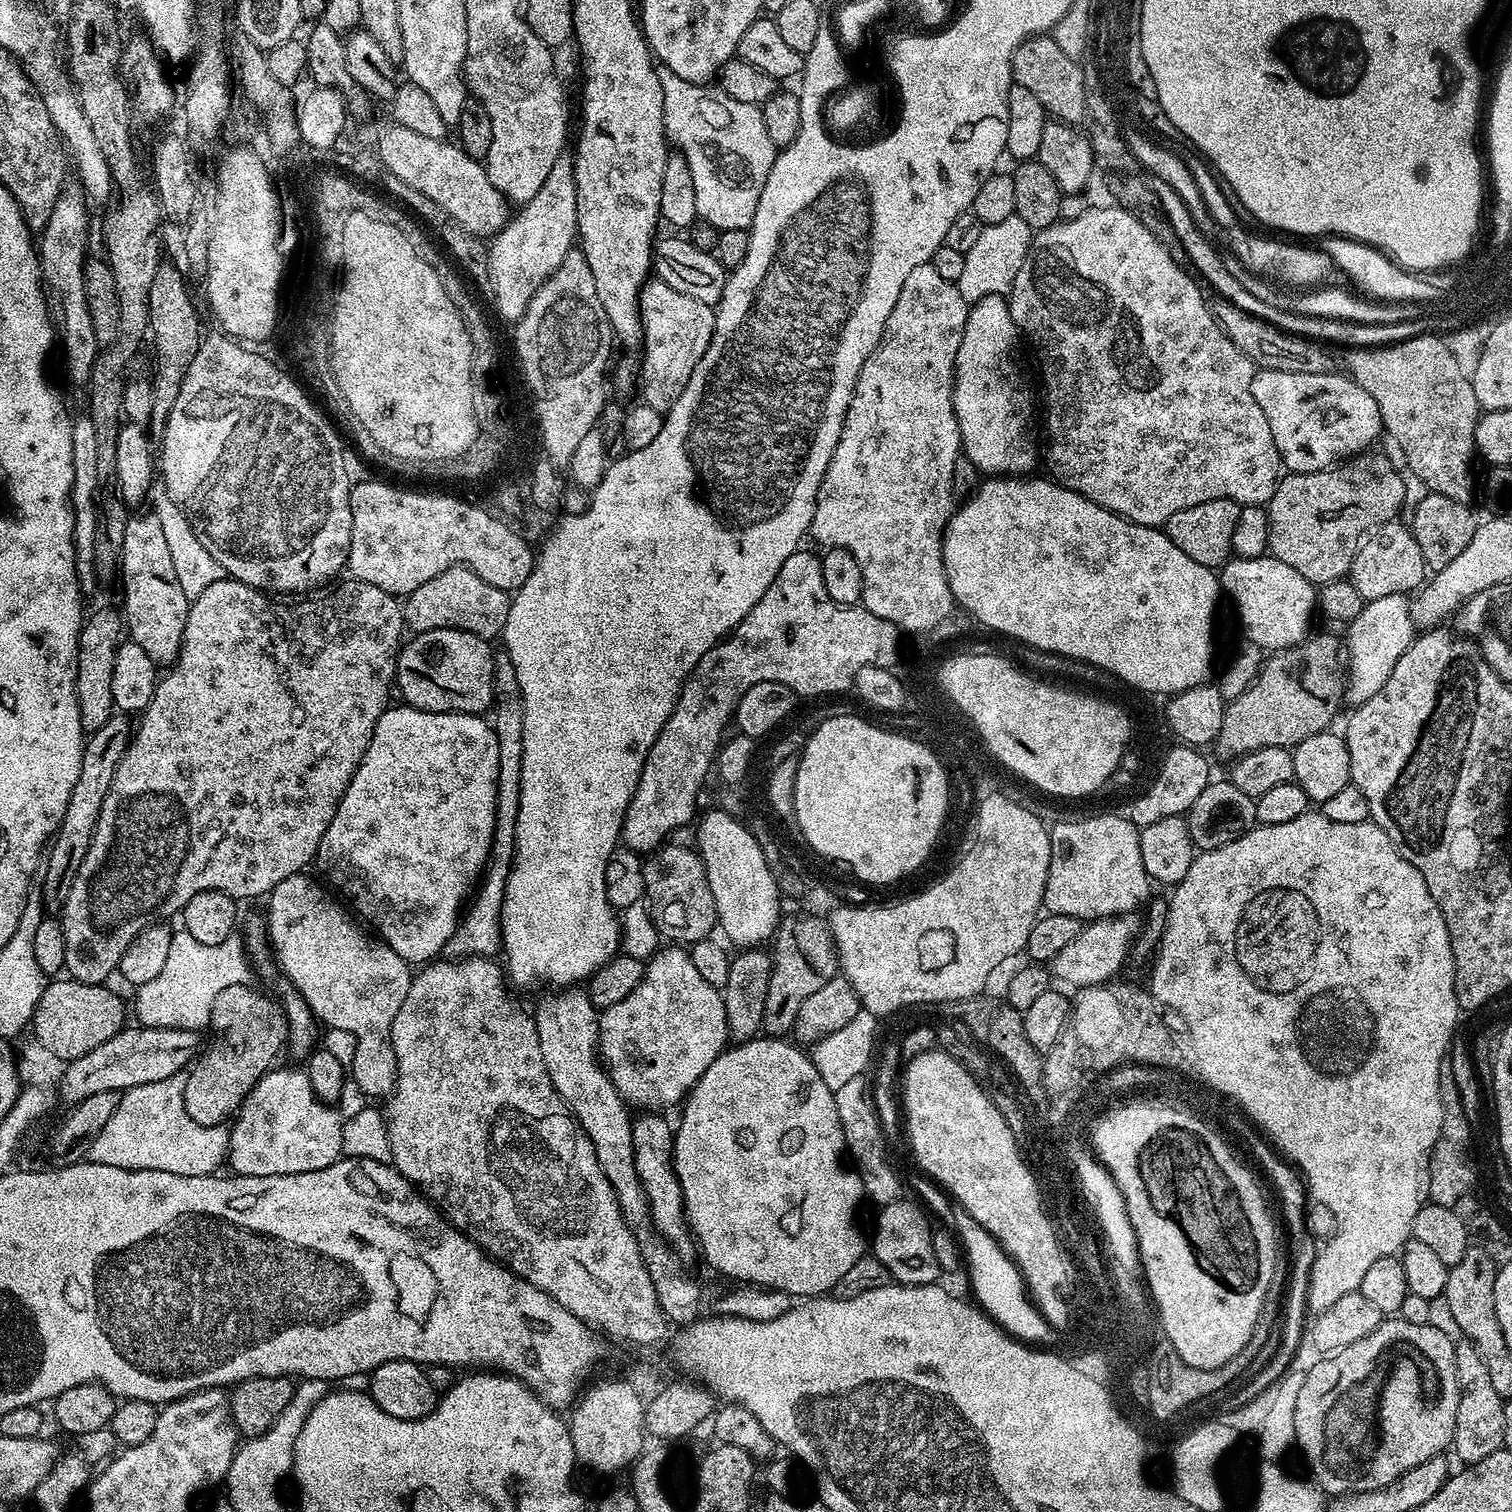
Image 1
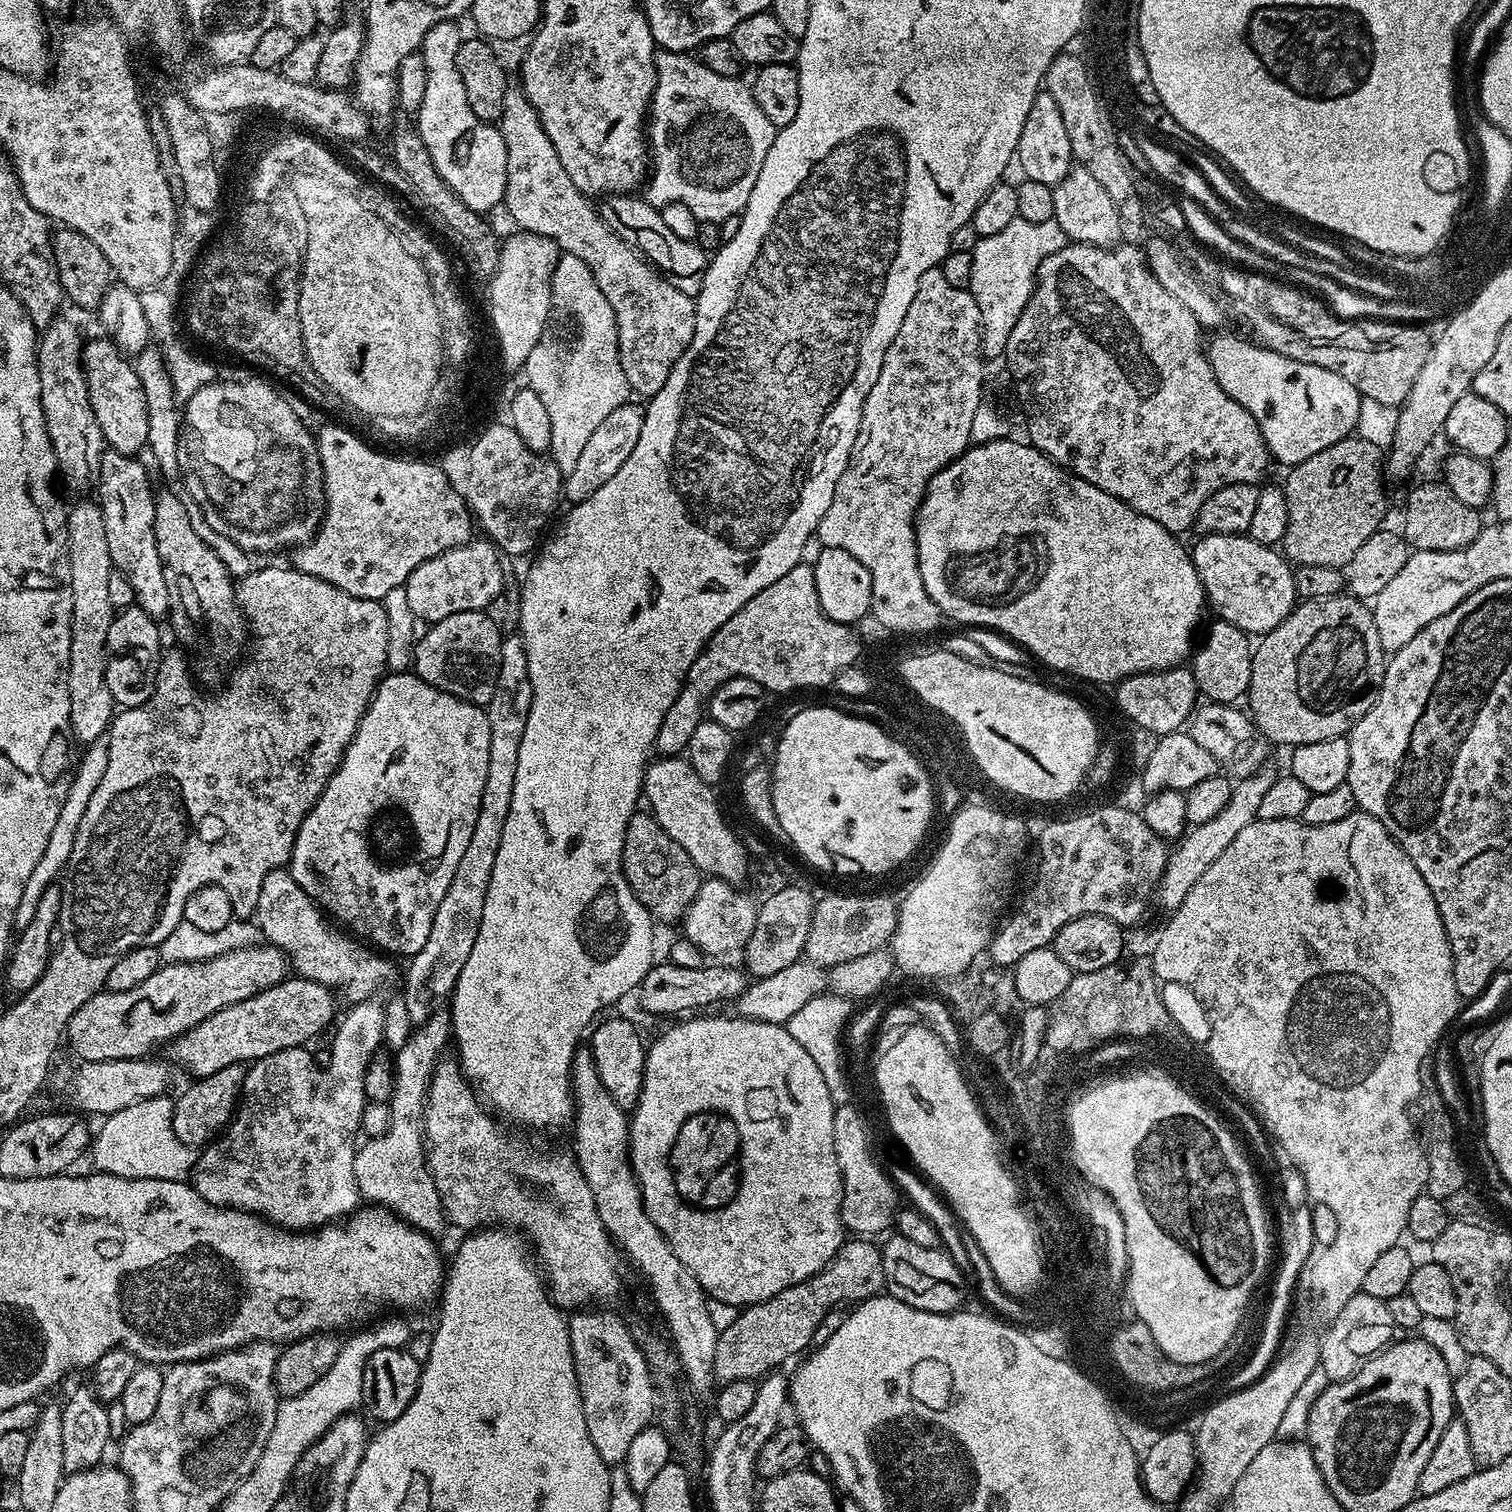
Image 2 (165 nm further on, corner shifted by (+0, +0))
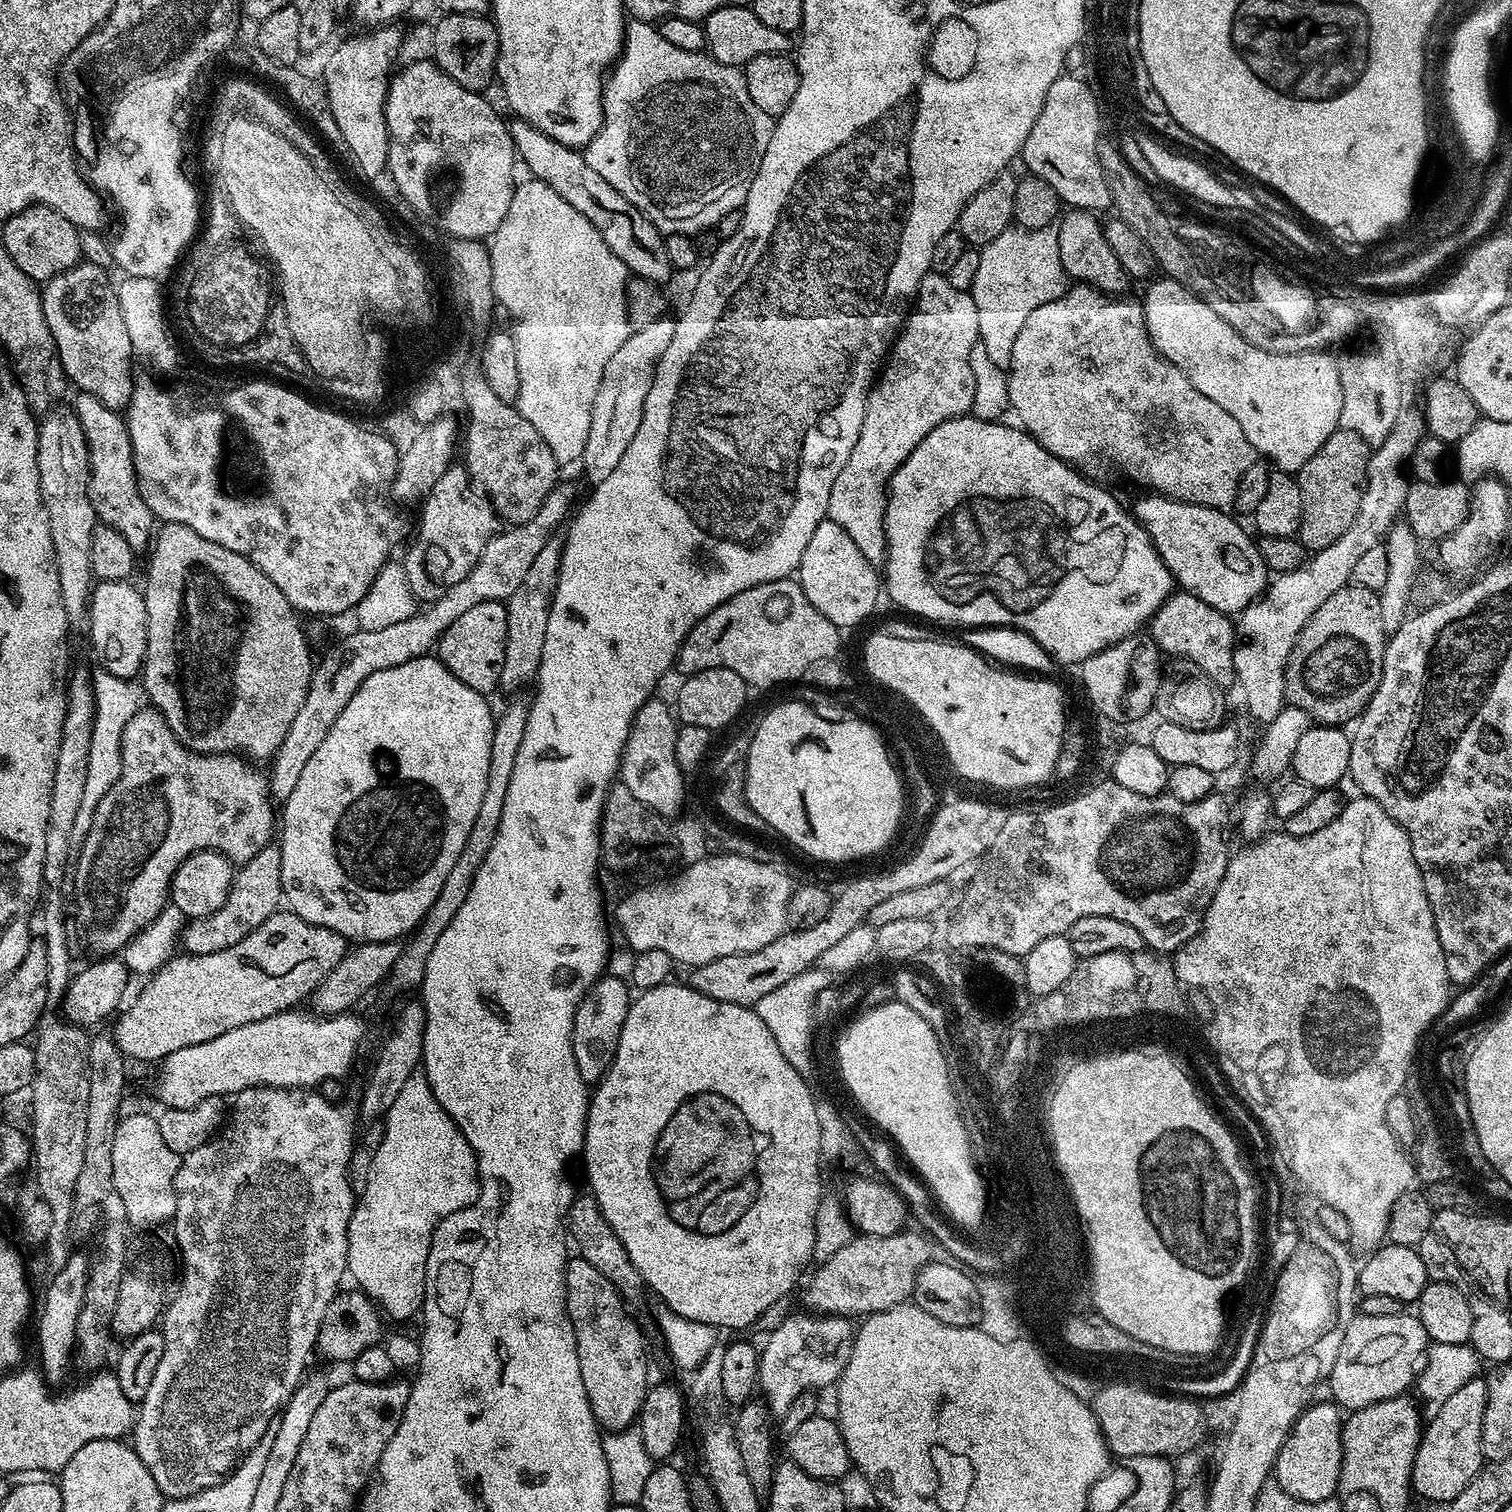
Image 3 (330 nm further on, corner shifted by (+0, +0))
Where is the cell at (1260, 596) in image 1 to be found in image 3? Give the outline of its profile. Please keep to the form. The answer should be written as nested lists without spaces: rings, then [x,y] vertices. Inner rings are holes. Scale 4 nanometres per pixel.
[[[1159,494],[1144,495],[1148,496],[1142,497],[1134,507],[1136,521],[1148,531],[1156,553],[1160,555],[1162,562],[1166,562],[1173,581],[1183,591],[1202,598],[1202,602],[1214,606],[1214,610],[1229,614],[1240,614],[1263,596],[1270,583],[1270,573],[1264,565],[1257,541],[1251,540],[1244,533],[1243,526],[1228,517],[1227,511],[1207,508],[1201,504],[1187,504],[1181,500],[1169,500],[1167,496]]]

